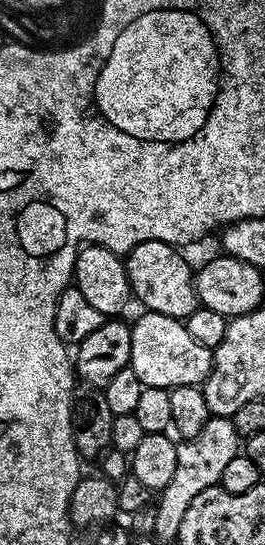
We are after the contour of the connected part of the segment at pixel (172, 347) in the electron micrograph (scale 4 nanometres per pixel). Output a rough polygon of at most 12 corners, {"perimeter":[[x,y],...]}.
{"perimeter":[[144,312],[128,361],[144,387],[203,387],[213,351],[181,319]]}

